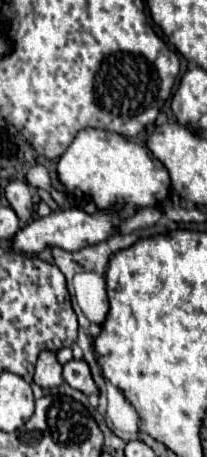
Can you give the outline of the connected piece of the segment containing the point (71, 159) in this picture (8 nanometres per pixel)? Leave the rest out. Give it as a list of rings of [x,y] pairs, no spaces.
[[[100,128],[80,130],[62,154],[56,170],[60,182],[70,194],[86,194],[98,208],[108,208],[108,204],[124,204],[124,218],[134,214],[132,208],[140,210],[146,206],[160,206],[170,194],[170,178],[164,164],[150,158],[140,144]]]

